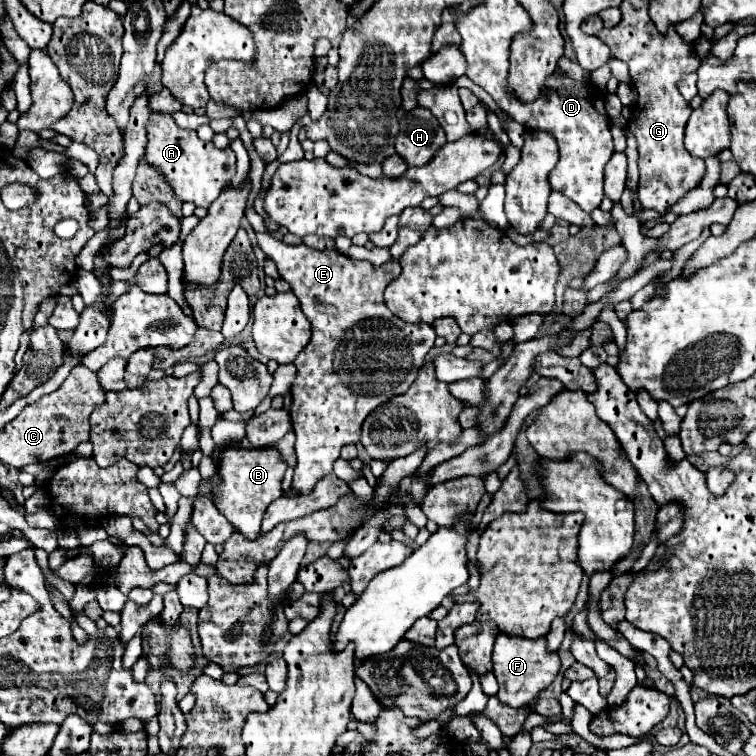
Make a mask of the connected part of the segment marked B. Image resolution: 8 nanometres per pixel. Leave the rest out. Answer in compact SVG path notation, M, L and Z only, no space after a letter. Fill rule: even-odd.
M231 442L221 448L219 460L219 490L215 492L215 504L219 512L237 528L245 538L255 540L259 536L261 520L267 506L283 496L281 480L287 470L283 456L277 448L243 448Z

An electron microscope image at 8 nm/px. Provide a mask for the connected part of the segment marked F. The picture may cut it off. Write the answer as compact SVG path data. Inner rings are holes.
M499 634L493 648L493 674L499 682L497 698L499 702L511 708L529 706L543 688L547 688L561 668L559 654L547 652L545 638L527 640L527 638L513 638L507 634Z

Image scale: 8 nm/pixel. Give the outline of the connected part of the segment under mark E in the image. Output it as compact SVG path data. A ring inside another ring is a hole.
M255 232L259 248L277 265L279 276L291 286L293 294L301 302L301 310L311 322L313 336L311 342L295 358L297 376L291 386L293 406L289 410L293 420L293 430L297 434L297 468L293 476L293 488L299 494L313 490L319 478L333 472L333 462L339 458L341 446L349 442L359 442L361 424L369 412L373 412L383 402L393 396L405 394L405 390L415 382L419 368L423 366L425 354L433 348L435 332L429 324L407 324L393 316L383 302L383 292L389 282L401 274L397 260L389 260L381 266L373 266L367 260L351 260L337 250L313 250L305 244L289 246L267 232Z

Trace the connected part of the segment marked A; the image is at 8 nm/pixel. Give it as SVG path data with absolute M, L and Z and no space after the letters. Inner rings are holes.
M151 114L151 118L147 120L147 140L147 164L153 166L167 180L175 196L183 202L193 202L195 206L209 208L235 174L235 154L231 148L219 150L213 146L213 142L203 142L195 130L179 128L171 114Z

